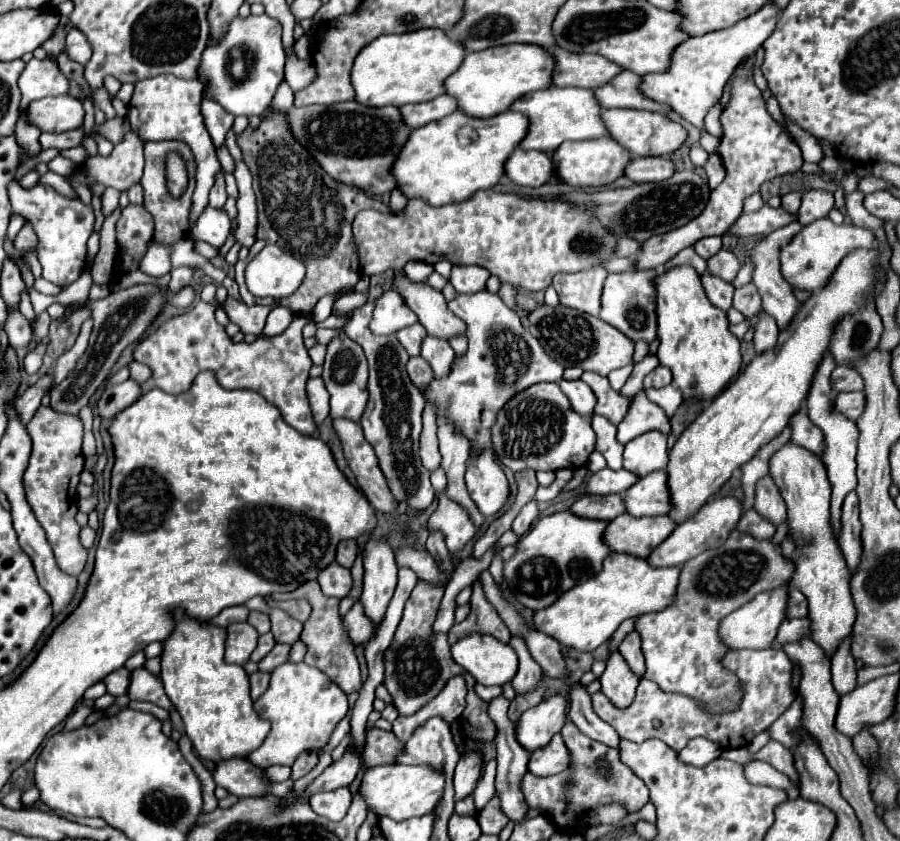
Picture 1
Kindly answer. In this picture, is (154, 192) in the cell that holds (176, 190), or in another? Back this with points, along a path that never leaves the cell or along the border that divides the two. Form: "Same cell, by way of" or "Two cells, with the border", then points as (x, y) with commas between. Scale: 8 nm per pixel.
Two cells, with the border (165, 169), (165, 179), (168, 185), (169, 192), (174, 197), (181, 197), (185, 193), (185, 190), (188, 186), (188, 172), (186, 169), (186, 165)

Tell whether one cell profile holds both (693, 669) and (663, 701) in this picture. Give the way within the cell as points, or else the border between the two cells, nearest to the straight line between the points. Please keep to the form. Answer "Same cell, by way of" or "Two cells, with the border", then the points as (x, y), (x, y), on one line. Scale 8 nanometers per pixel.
Two cells, with the border (644, 677), (658, 684), (661, 690), (665, 692), (679, 693), (684, 695), (684, 697), (698, 700), (702, 707), (711, 714), (729, 711)

